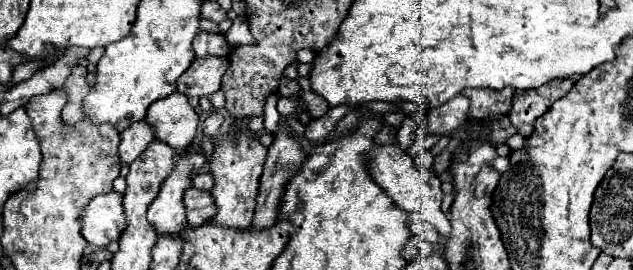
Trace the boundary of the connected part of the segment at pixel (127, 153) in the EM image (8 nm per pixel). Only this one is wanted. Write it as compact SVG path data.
M136 121L132 123L128 129L124 129L124 133L120 133L122 141L120 141L120 161L124 165L130 165L144 149L148 143L152 143L154 131L152 125L148 125L148 121Z

